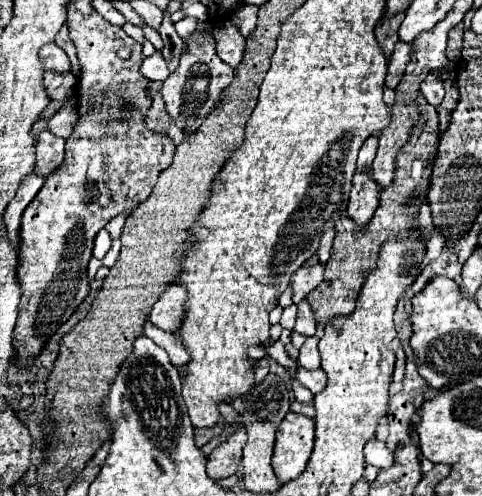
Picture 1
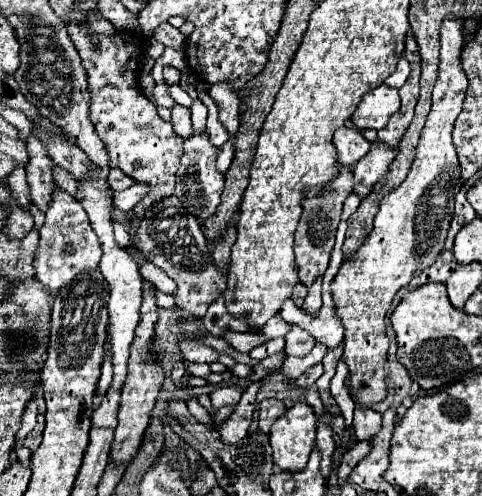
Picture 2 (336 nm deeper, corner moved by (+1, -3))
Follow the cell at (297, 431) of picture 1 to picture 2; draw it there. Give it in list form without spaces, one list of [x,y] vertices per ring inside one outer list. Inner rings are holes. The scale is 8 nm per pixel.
[[[295,403],[271,425],[273,461],[281,471],[299,471],[307,465],[315,441],[315,425],[315,411],[307,403]]]

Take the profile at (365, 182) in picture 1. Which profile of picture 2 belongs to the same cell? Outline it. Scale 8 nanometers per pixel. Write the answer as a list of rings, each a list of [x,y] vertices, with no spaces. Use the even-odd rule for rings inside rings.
[[[373,143],[373,147],[369,149],[369,153],[359,159],[353,165],[353,175],[355,175],[355,193],[363,199],[371,193],[373,185],[387,173],[387,167],[391,165],[395,157],[395,149],[387,147],[385,143]]]

